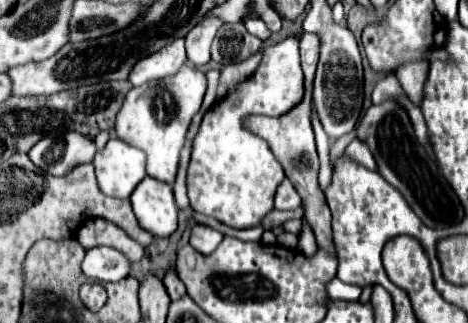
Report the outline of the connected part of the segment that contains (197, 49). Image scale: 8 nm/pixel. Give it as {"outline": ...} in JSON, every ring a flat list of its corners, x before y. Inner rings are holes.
{"outline":[[210,17,204,19,200,25,196,25,188,35,186,35,186,53,188,61,192,65,206,65,210,63,210,45,216,37,216,31,224,25,222,19]]}

